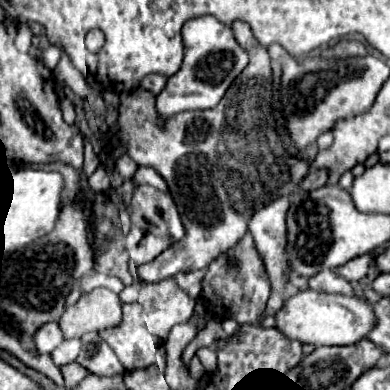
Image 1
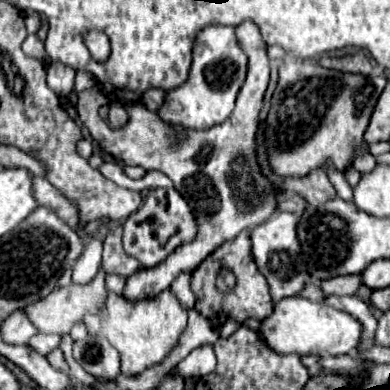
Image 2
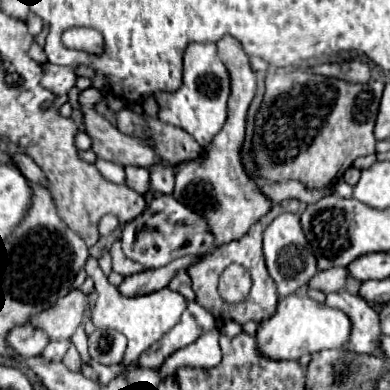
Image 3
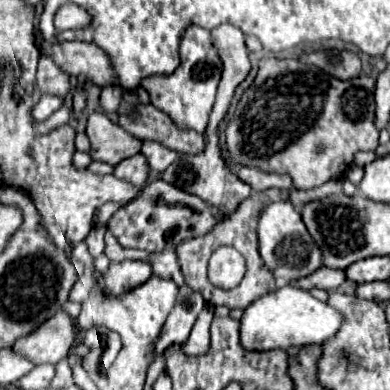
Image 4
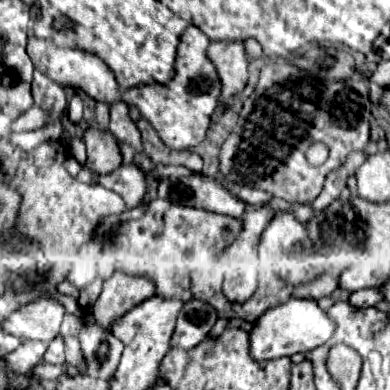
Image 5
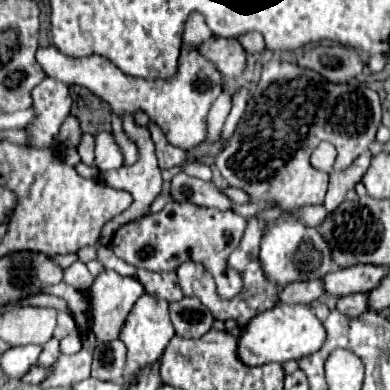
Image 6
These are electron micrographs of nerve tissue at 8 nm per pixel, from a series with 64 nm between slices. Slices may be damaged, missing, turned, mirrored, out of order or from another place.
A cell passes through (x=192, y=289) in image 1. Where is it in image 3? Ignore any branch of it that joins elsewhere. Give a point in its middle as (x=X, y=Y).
(x=181, y=284)

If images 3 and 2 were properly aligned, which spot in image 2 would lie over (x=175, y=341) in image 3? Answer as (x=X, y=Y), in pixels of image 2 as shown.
(x=173, y=359)

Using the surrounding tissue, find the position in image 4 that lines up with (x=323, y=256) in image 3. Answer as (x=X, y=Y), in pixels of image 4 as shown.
(x=326, y=254)

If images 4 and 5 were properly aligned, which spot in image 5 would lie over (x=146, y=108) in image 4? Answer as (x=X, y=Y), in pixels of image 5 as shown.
(x=136, y=118)

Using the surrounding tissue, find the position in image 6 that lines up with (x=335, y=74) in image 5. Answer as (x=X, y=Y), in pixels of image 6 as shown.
(x=345, y=77)

